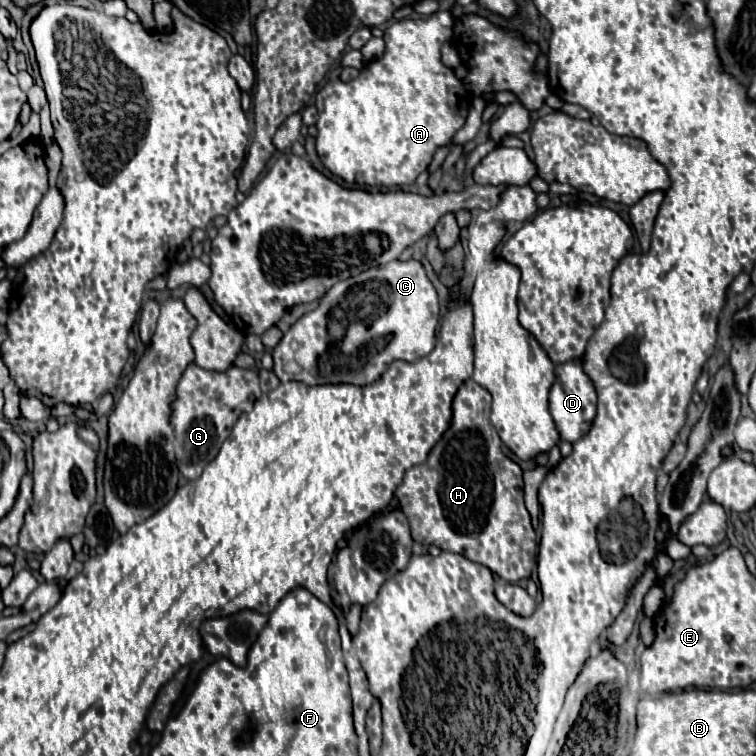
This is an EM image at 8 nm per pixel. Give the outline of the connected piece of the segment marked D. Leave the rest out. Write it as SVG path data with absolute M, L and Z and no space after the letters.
M578 362L556 364L556 380L550 388L550 414L554 418L560 440L576 442L578 438L582 438L590 428L594 412L596 412L594 384L590 384L590 378L582 372L582 366Z

